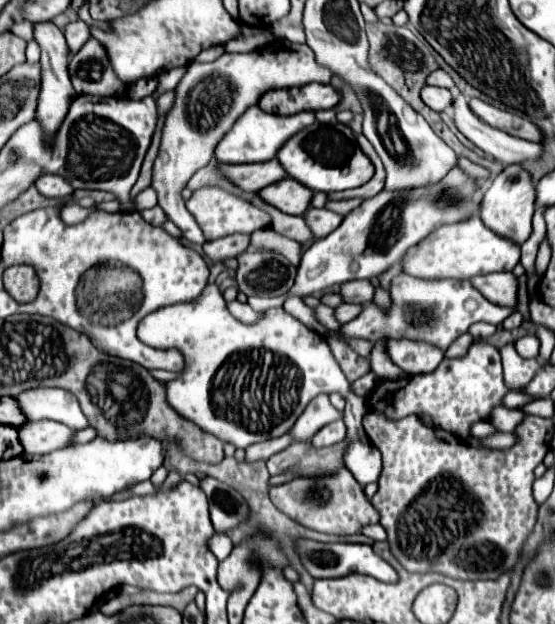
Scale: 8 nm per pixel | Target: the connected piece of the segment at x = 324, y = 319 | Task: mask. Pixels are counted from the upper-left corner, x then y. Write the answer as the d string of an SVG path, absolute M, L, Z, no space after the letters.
M317 305L317 307L313 307L313 313L315 313L315 319L317 319L321 325L325 325L327 329L339 329L339 323L335 321L331 307L327 307L327 305Z

